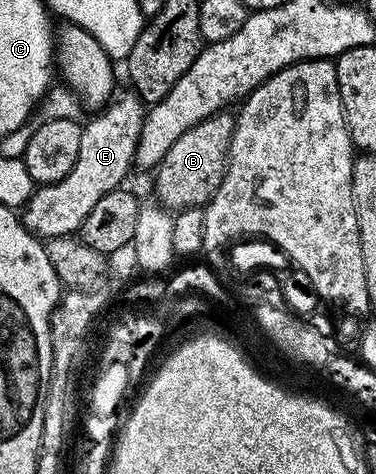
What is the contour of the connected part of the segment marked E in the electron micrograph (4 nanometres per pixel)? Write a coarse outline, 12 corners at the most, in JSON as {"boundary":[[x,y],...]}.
{"boundary":[[112,97],[81,132],[69,176],[22,207],[40,239],[74,235],[133,170],[145,117]]}

